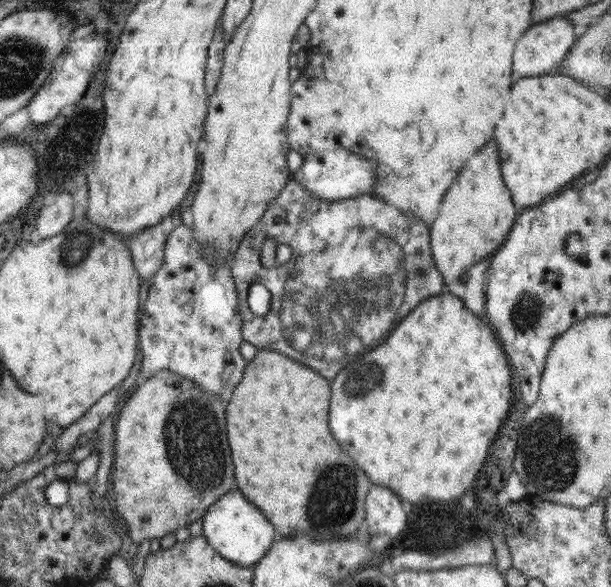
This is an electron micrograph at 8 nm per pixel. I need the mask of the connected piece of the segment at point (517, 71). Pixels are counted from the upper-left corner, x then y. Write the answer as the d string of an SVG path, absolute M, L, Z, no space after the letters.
M565 16L554 17L545 23L531 24L515 45L512 60L512 74L516 79L540 77L560 70L561 61L574 45L576 36L571 22Z

